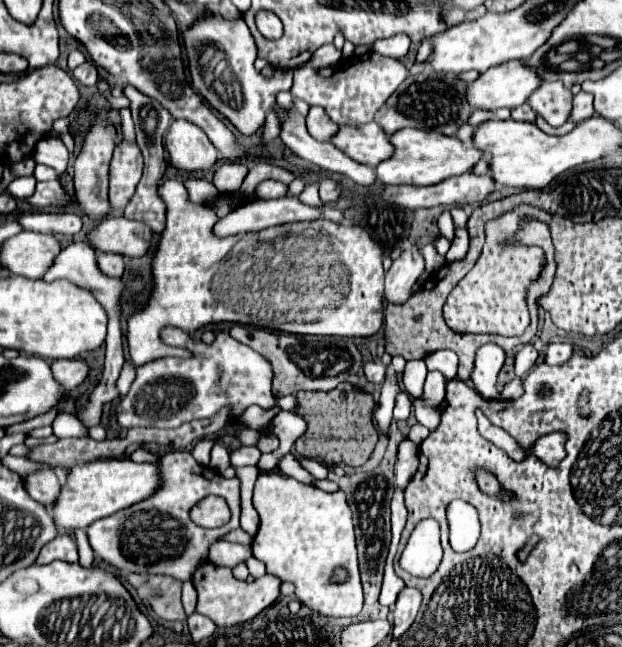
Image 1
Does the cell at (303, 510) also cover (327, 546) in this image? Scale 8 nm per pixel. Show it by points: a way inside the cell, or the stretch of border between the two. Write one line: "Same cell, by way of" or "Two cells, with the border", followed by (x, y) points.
Same cell, by way of (327, 523)

